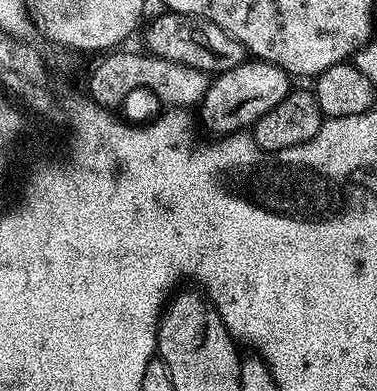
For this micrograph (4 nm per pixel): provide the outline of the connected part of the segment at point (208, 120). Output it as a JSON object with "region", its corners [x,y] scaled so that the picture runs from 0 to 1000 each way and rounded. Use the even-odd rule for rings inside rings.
{"region":[[[679,146],[639,159],[610,182],[592,182],[578,189],[557,210],[549,238],[528,269],[533,315],[549,332],[568,335],[568,348],[576,350],[647,338],[653,330],[668,327],[671,317],[687,309],[687,299],[698,299],[698,289],[719,289],[719,279],[729,279],[729,269],[740,269],[740,258],[751,258],[751,248],[767,243],[772,230],[767,212],[772,212],[772,194],[745,171],[729,169],[727,161],[706,161],[703,153]]]}

